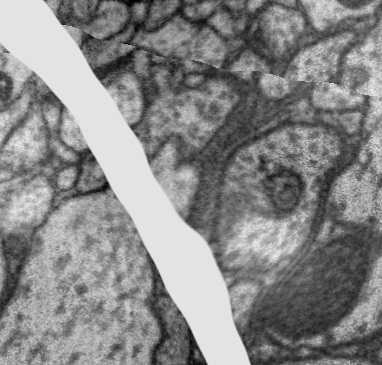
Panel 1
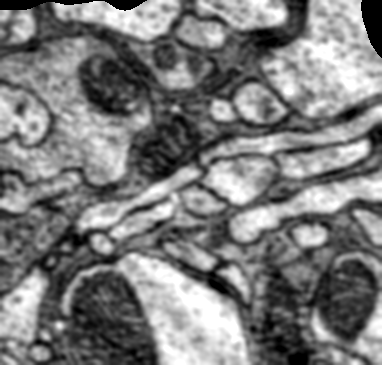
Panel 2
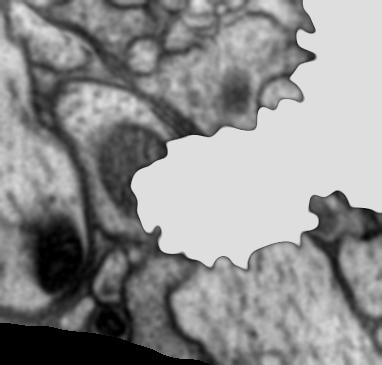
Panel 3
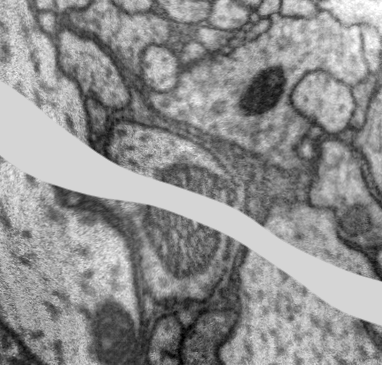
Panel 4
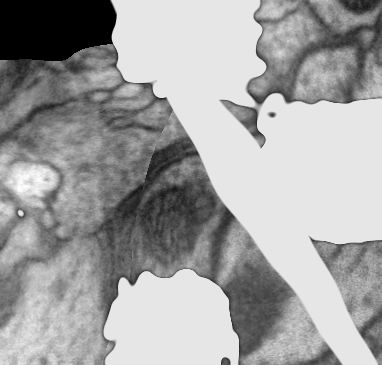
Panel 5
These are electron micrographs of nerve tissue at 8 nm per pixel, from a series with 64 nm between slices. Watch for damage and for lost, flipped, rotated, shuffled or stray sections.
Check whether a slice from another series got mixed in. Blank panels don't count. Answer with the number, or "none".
2

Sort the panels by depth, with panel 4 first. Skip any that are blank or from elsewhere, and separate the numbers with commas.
4, 3, 5, 1

